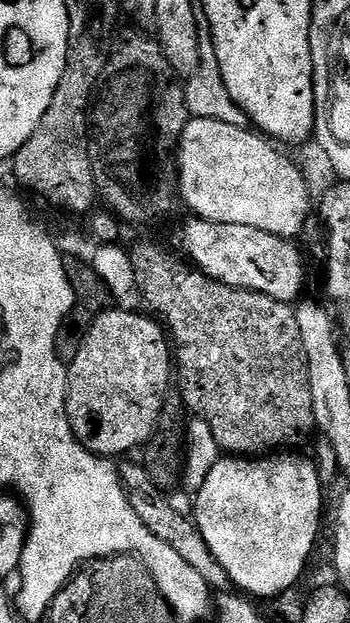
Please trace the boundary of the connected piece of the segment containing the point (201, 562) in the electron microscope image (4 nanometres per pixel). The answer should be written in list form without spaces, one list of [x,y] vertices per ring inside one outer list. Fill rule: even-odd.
[[[122,464],[119,472],[121,485],[125,488],[125,494],[135,511],[135,515],[139,515],[139,519],[143,519],[143,523],[151,530],[153,536],[161,544],[171,547],[175,551],[175,555],[180,555],[183,563],[187,563],[187,567],[195,567],[195,571],[199,571],[199,575],[203,575],[210,590],[228,590],[231,582],[227,571],[223,571],[223,567],[219,567],[215,555],[211,555],[211,551],[196,524],[190,518],[179,515],[178,512],[171,509],[162,493],[157,491],[144,477],[144,468],[140,464],[125,466]]]

